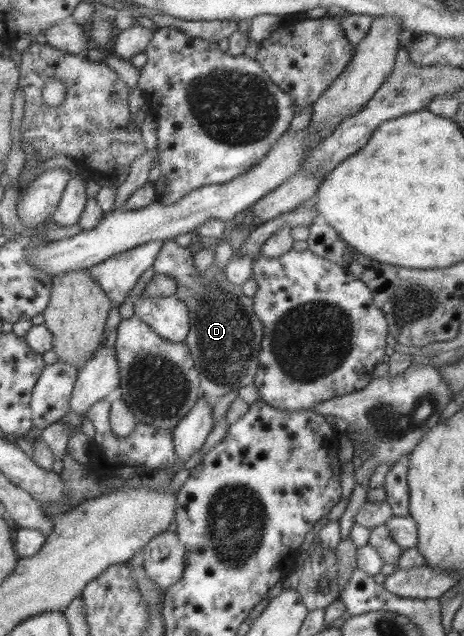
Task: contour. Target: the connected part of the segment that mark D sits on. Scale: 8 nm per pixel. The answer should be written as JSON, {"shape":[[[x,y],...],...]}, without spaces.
{"shape":[[[174,241],[163,242],[151,269],[155,275],[169,275],[175,283],[174,296],[181,302],[185,302],[188,312],[188,333],[184,339],[184,345],[193,358],[193,365],[197,370],[201,394],[207,399],[215,400],[231,391],[239,391],[241,388],[253,385],[256,376],[260,350],[260,341],[263,335],[263,325],[253,312],[252,299],[243,297],[241,286],[229,284],[225,280],[223,269],[211,265],[209,269],[199,274],[193,266],[194,249],[179,247]]]}

